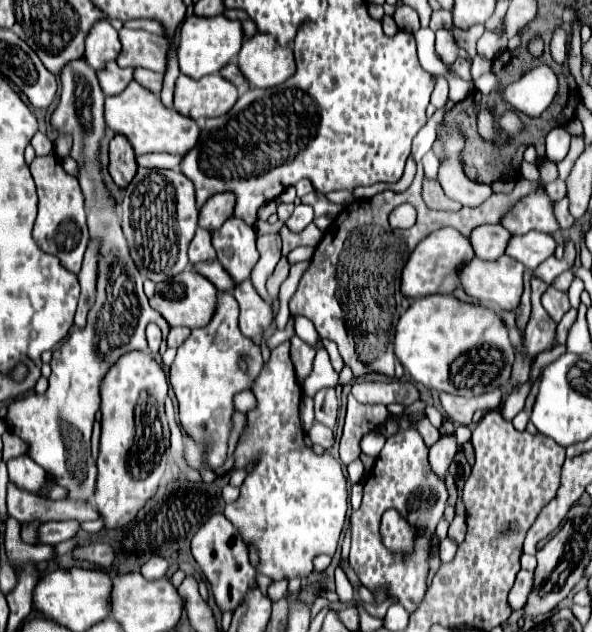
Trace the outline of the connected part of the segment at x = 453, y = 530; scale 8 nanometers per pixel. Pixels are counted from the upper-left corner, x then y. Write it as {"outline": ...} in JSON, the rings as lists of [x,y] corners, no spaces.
{"outline":[[[455,515],[455,519],[451,521],[451,527],[449,527],[449,535],[457,541],[457,543],[461,543],[463,541],[463,537],[465,537],[465,515]]]}

